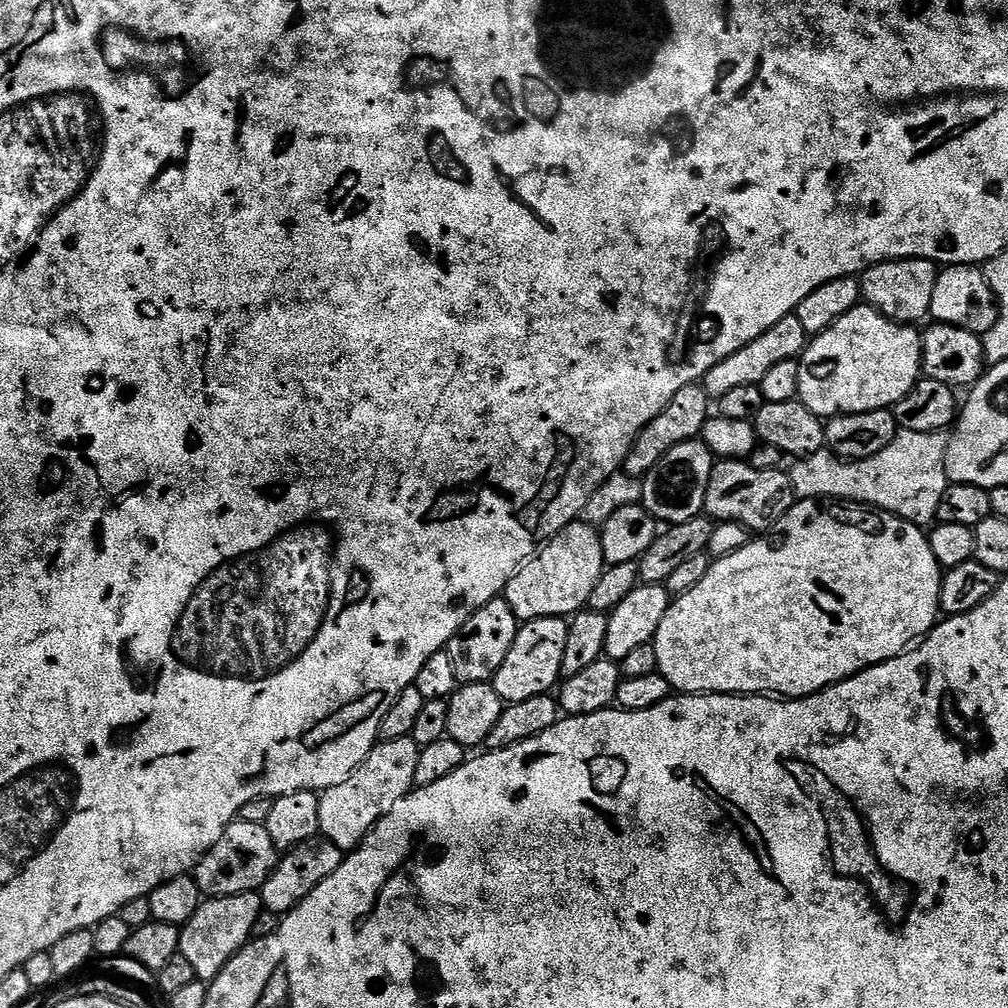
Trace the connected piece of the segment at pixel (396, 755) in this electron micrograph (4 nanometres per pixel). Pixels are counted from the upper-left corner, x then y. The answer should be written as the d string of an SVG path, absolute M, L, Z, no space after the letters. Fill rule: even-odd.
M411 736L380 740L375 744L358 770L354 770L354 774L350 774L342 786L330 786L319 793L320 836L334 842L334 846L341 848L345 854L360 847L376 824L412 791L416 782L419 753L420 747Z

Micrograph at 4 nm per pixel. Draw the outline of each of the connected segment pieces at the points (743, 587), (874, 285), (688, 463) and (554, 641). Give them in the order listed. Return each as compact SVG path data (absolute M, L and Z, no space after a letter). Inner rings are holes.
M802 500L781 518L775 529L763 538L754 538L742 550L721 560L713 559L710 570L694 590L675 597L672 605L658 626L654 641L658 654L658 671L671 682L673 689L680 694L771 694L776 698L799 698L812 696L823 688L834 686L843 680L857 676L868 668L893 660L909 651L917 642L924 639L938 623L940 611L940 591L944 581L938 558L930 550L925 529L918 524L903 520L893 512L877 510L855 502L839 500Z
M922 258L887 260L875 264L859 277L863 303L899 324L919 325L919 320L929 319L930 301L934 299L937 271L938 266L934 261Z
M703 439L687 440L674 446L674 450L670 450L670 454L666 454L666 458L662 458L662 462L658 462L658 466L654 466L643 477L644 508L657 521L668 526L690 522L690 518L701 515L704 512L713 463L713 454L704 445Z
M543 616L521 623L514 646L510 646L510 654L506 654L506 662L502 662L498 674L491 681L505 705L547 696L561 683L562 654L566 654L568 625L569 621L559 616Z

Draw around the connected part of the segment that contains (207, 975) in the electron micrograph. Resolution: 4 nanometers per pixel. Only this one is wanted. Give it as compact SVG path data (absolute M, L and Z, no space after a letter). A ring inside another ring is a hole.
M243 892L233 896L213 896L201 903L194 918L190 918L190 922L186 922L180 928L179 955L184 956L186 962L190 962L190 966L194 966L197 980L211 982L216 979L216 975L244 949L245 944L253 939L254 922L258 922L258 914L262 911L264 911L264 904L256 892Z

